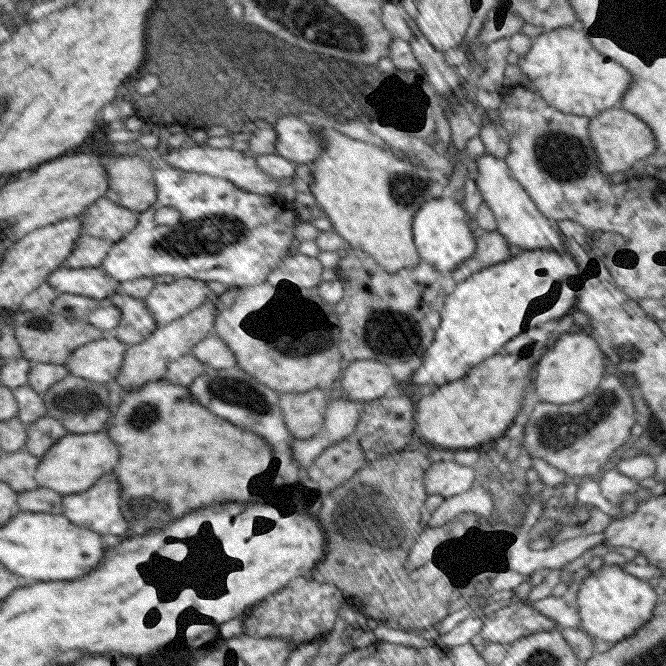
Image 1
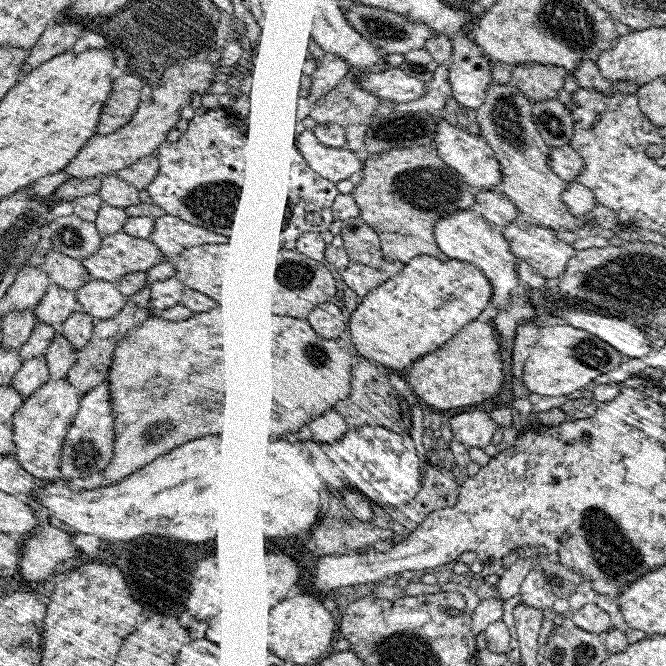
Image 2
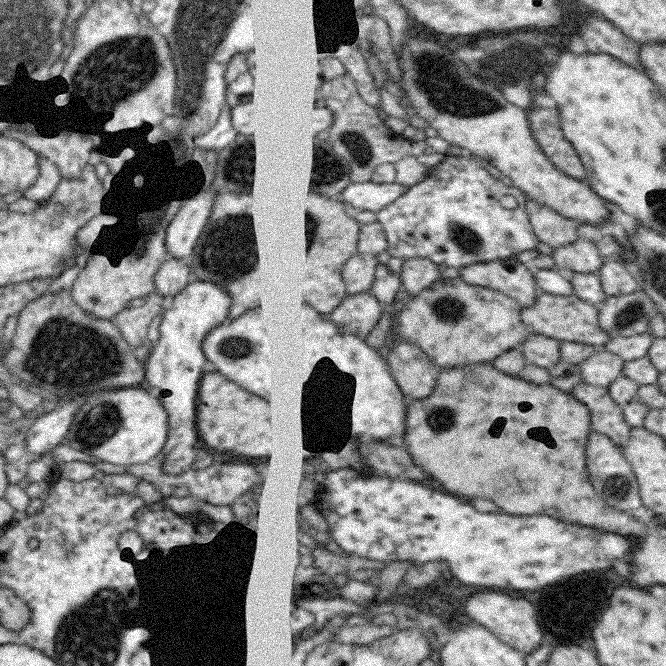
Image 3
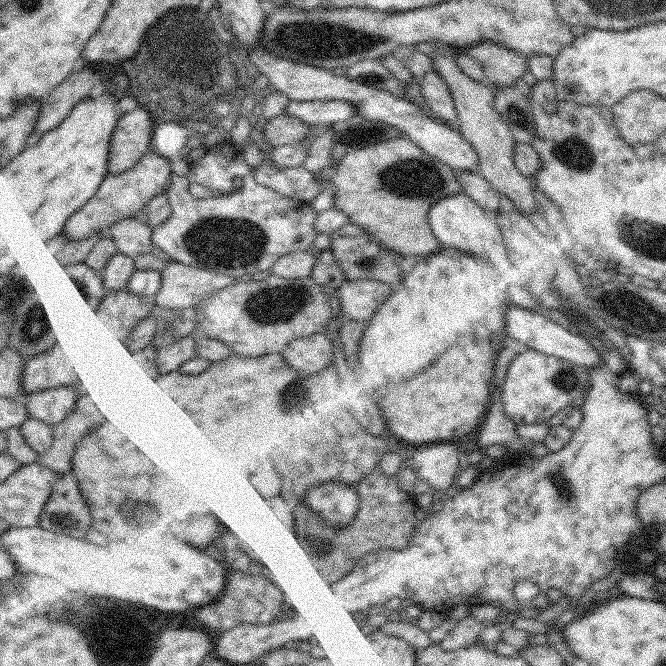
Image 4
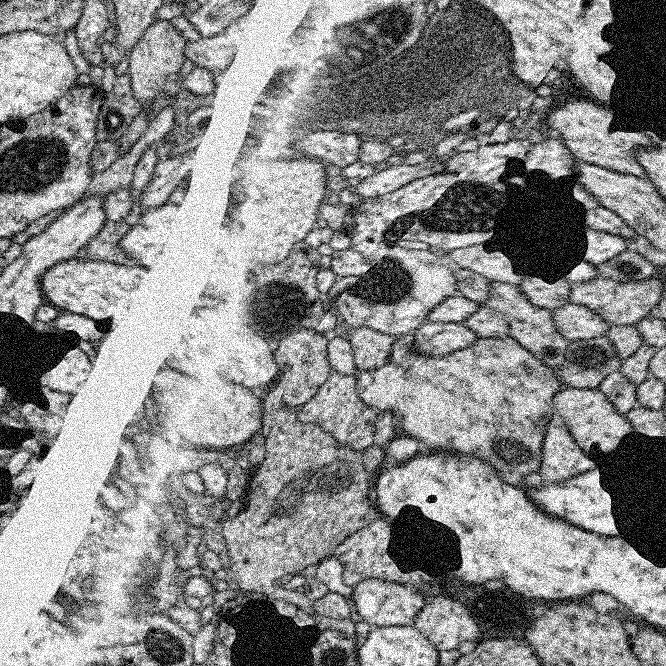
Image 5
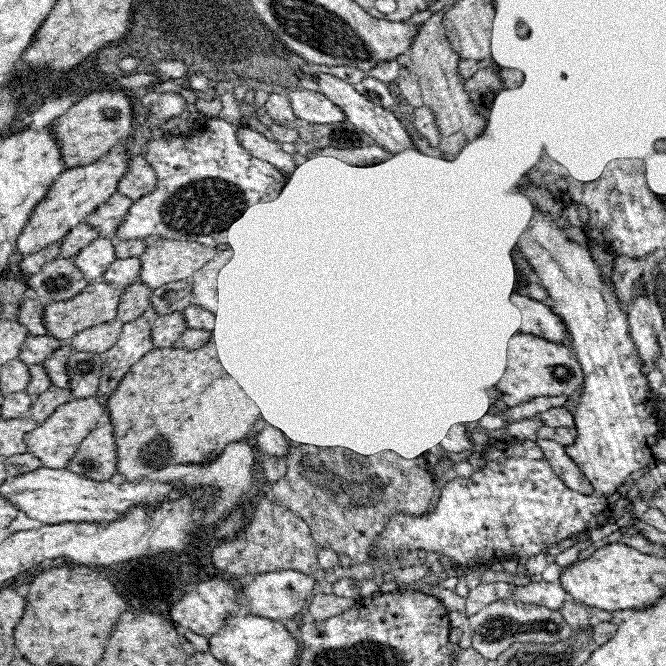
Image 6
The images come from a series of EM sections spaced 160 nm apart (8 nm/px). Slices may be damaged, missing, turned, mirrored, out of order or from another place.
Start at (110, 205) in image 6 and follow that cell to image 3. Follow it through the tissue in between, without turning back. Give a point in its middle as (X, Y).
(584, 257)

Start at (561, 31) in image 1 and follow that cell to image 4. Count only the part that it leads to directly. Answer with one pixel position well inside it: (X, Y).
(600, 67)

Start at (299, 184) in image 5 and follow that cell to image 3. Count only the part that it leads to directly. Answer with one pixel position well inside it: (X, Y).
(252, 246)

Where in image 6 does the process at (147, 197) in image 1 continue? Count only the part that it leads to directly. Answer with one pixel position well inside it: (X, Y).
(138, 181)

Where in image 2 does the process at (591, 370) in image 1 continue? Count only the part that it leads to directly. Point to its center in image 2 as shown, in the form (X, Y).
(568, 358)

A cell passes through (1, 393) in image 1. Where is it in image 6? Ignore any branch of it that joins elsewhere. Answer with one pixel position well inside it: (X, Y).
(13, 376)

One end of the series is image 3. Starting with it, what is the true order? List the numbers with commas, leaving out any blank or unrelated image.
3, 2, 4, 6, 5, 1

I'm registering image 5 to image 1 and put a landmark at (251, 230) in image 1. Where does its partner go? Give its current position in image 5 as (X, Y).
(401, 228)

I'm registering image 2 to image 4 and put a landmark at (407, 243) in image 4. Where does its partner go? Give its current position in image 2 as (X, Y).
(401, 239)

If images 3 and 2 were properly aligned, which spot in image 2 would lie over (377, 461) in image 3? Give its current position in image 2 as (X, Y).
(372, 403)

